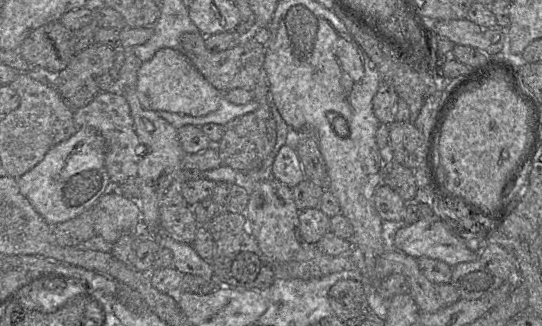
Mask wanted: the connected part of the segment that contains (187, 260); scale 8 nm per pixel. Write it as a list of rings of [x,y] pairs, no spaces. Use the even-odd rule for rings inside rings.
[[[161,230],[159,231],[158,244],[172,252],[172,267],[181,274],[192,274],[200,276],[205,280],[214,279],[214,272],[210,261],[201,258],[191,244],[175,241]]]

